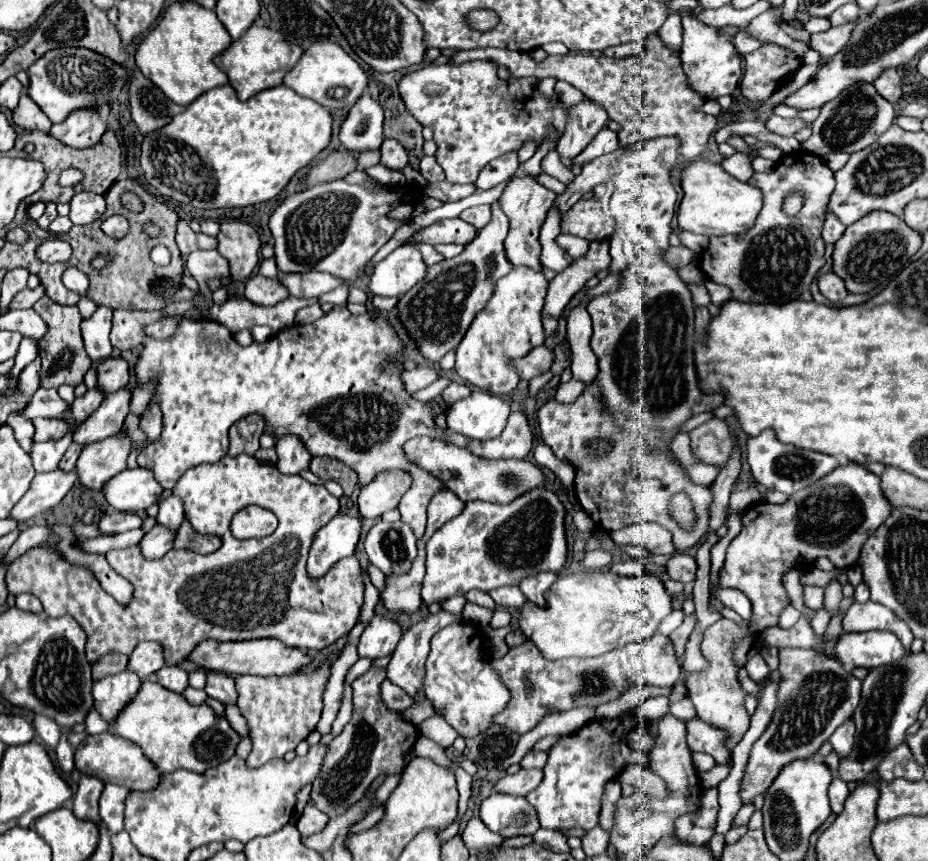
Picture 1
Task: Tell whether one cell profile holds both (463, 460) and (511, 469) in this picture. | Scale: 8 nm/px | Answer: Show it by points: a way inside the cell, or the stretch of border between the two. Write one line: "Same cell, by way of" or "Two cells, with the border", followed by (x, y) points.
Same cell, by way of (466, 469)

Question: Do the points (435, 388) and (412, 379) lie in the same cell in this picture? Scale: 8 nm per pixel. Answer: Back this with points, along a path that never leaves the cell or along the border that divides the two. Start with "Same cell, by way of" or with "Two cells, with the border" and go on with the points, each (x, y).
Two cells, with the border (412, 395), (413, 393), (418, 392), (418, 390), (426, 388), (426, 386), (429, 386), (430, 384), (432, 384), (432, 382), (435, 382), (441, 375)

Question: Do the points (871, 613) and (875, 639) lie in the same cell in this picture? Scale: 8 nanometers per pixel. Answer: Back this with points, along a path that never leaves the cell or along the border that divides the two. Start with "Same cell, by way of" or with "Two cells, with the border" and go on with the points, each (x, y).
Two cells, with the border (844, 632), (869, 632), (870, 630), (890, 631), (893, 632), (900, 639), (902, 646), (907, 651)

